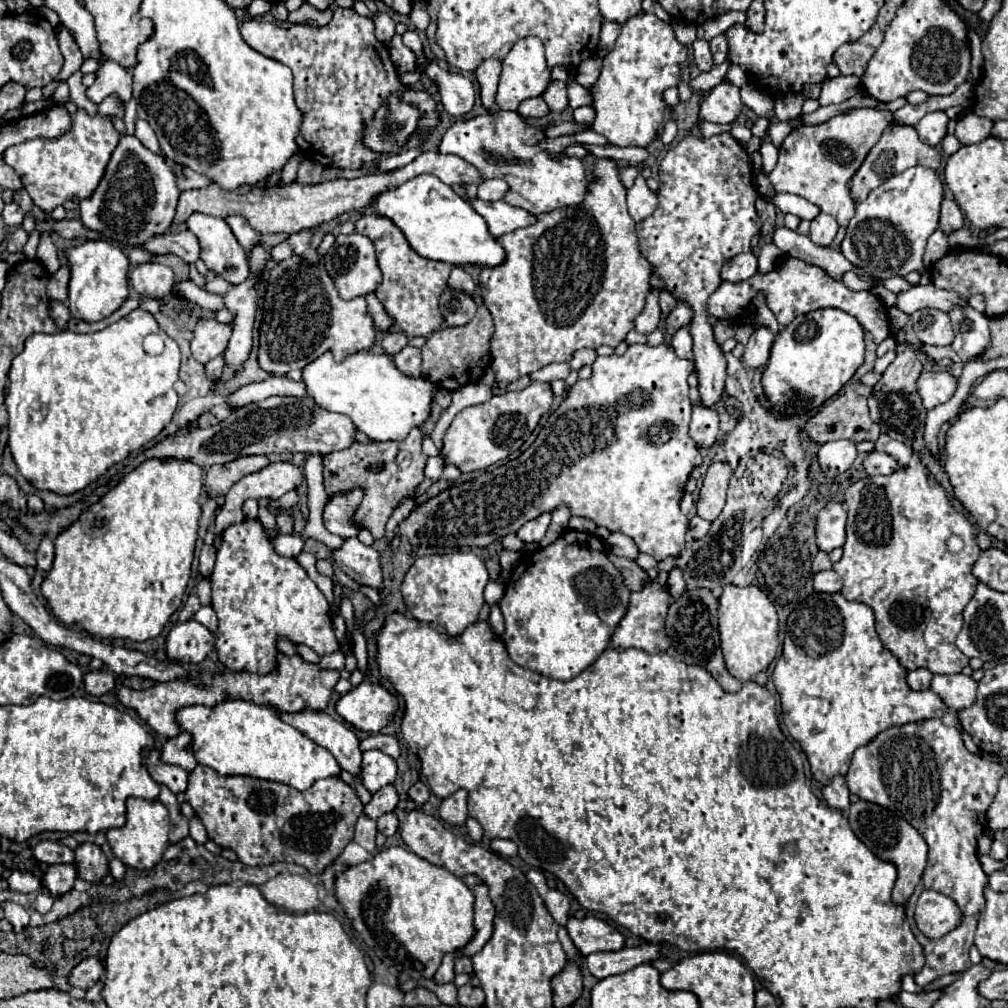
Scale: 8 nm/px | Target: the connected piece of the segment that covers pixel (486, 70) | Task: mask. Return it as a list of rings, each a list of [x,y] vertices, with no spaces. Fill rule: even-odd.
[[[497,59],[483,61],[477,67],[477,71],[475,71],[479,87],[481,87],[481,101],[483,101],[483,107],[487,111],[491,111],[493,105],[495,105],[495,93],[497,93],[499,73],[501,73],[501,61],[497,61]]]

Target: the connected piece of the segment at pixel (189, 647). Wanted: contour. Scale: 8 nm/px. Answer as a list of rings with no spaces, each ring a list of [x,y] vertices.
[[[189,619],[175,623],[167,635],[167,657],[179,663],[201,663],[215,645],[215,637],[207,627]]]

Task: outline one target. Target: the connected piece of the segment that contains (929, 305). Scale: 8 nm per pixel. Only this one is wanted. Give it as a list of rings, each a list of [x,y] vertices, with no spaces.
[[[933,283],[929,285],[915,285],[907,291],[897,293],[897,303],[895,307],[901,309],[903,313],[911,315],[919,309],[939,309],[939,311],[949,311],[955,305],[967,303],[963,297],[955,295],[955,291],[943,291],[937,289]]]

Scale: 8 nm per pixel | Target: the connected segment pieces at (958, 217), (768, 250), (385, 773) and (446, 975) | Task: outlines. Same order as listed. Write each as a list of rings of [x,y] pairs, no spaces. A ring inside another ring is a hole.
[[[945,199],[941,203],[941,219],[939,219],[939,229],[943,233],[953,233],[957,229],[965,227],[965,217],[959,209],[959,205],[953,201],[953,199]]]
[[[773,243],[763,245],[763,247],[761,247],[761,253],[759,253],[759,273],[765,275],[765,273],[773,271],[781,255],[783,255],[783,253],[781,253]]]
[[[371,749],[363,753],[363,785],[367,791],[375,793],[381,787],[395,781],[397,763],[393,757],[385,755],[379,749]]]
[[[445,955],[439,971],[435,973],[435,981],[439,985],[443,985],[443,983],[451,983],[453,977],[455,977],[455,973],[453,973],[453,955]]]

